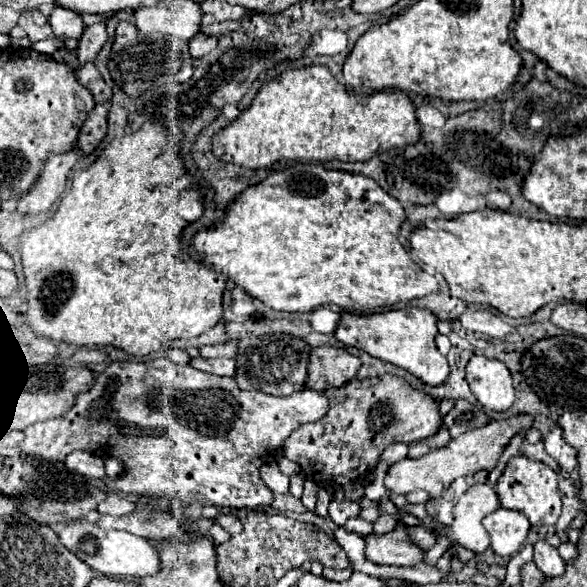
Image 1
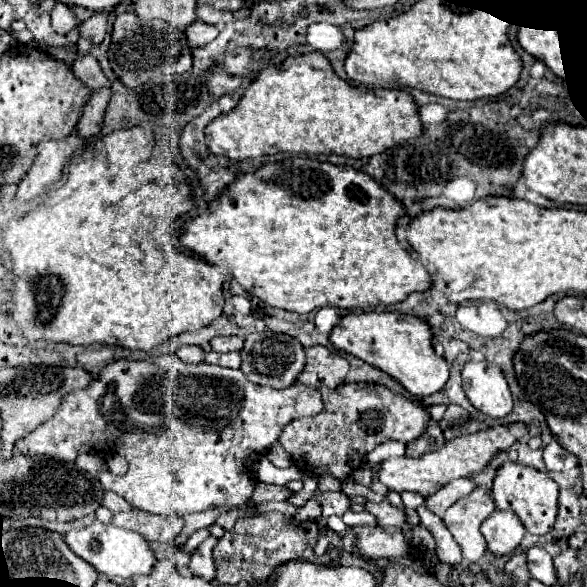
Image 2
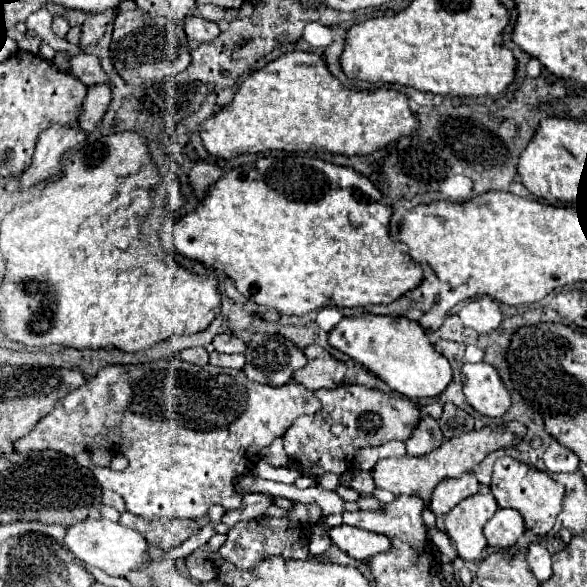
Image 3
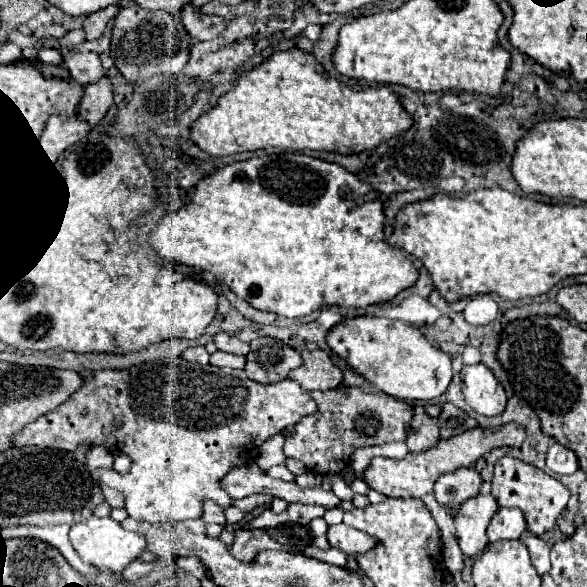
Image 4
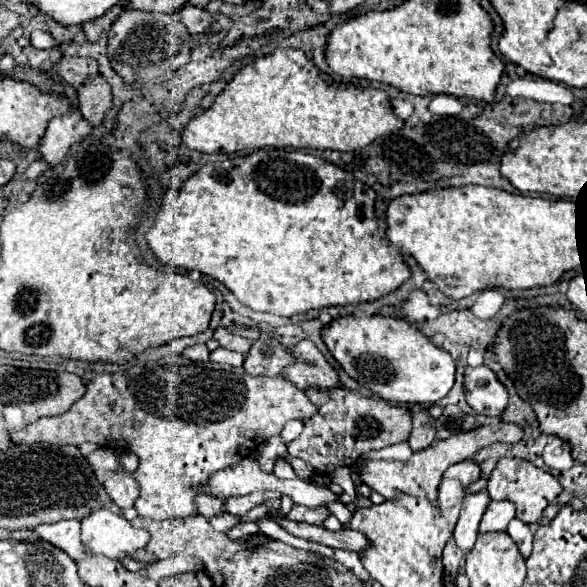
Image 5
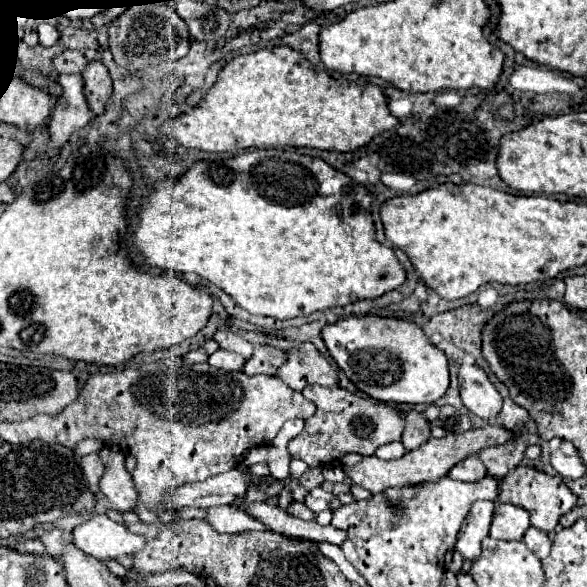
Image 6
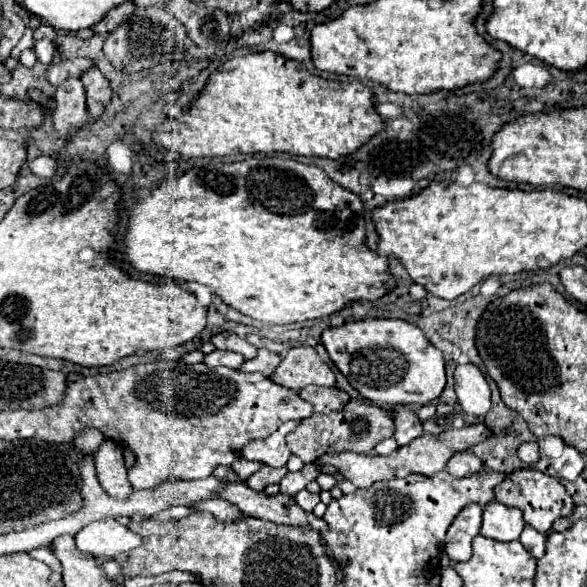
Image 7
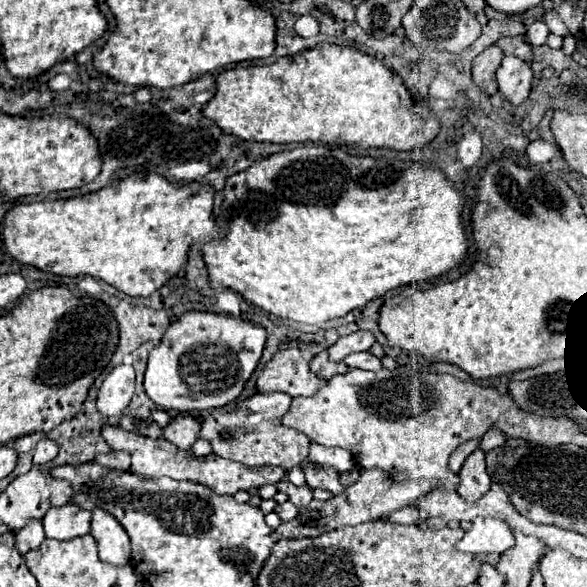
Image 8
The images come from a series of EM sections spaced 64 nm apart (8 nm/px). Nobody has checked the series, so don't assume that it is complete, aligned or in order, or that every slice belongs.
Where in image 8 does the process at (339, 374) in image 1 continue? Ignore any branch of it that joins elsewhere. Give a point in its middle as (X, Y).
(287, 372)

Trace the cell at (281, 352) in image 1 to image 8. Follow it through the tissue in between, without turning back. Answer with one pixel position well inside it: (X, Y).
(320, 365)

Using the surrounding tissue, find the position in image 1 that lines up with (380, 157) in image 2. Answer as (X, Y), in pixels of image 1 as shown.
(372, 160)

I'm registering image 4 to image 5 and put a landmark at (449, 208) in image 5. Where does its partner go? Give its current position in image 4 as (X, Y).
(451, 211)

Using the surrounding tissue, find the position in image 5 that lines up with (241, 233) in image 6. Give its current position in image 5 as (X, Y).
(239, 231)

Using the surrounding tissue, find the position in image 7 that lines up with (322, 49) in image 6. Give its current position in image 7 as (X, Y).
(317, 53)

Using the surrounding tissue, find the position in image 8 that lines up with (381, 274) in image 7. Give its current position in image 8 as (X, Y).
(202, 263)

